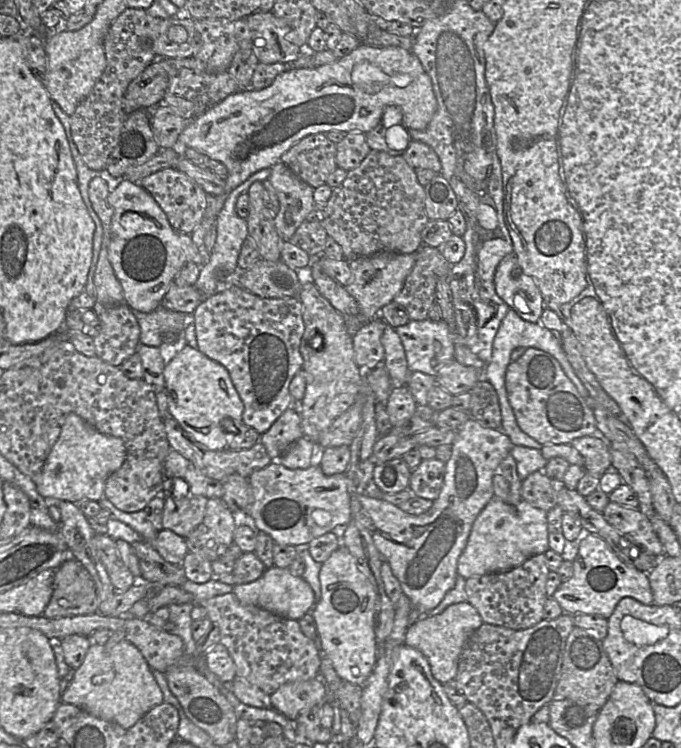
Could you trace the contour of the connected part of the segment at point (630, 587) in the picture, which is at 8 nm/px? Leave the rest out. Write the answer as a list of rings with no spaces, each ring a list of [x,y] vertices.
[[[585,530],[578,541],[578,553],[573,561],[573,574],[558,586],[552,597],[559,603],[564,613],[600,615],[606,619],[624,597],[634,598],[645,605],[653,604],[648,573],[625,564],[605,540]]]

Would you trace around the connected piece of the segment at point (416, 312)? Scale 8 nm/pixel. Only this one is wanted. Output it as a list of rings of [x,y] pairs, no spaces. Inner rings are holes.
[[[423,245],[417,251],[415,264],[406,277],[403,288],[394,298],[394,302],[406,309],[410,320],[428,319],[429,309],[436,300],[437,282],[441,277],[449,276],[451,266],[453,264],[445,259],[439,248]]]

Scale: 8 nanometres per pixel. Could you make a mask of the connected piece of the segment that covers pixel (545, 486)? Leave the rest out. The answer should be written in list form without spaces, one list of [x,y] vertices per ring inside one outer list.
[[[544,470],[531,473],[521,482],[521,497],[533,507],[546,512],[557,505],[552,480],[545,475]]]

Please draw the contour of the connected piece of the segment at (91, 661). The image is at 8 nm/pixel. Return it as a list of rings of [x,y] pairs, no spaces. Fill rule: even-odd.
[[[122,640],[111,649],[91,643],[83,663],[75,669],[72,681],[62,693],[61,702],[129,729],[164,700],[152,669],[141,652],[129,641]]]

